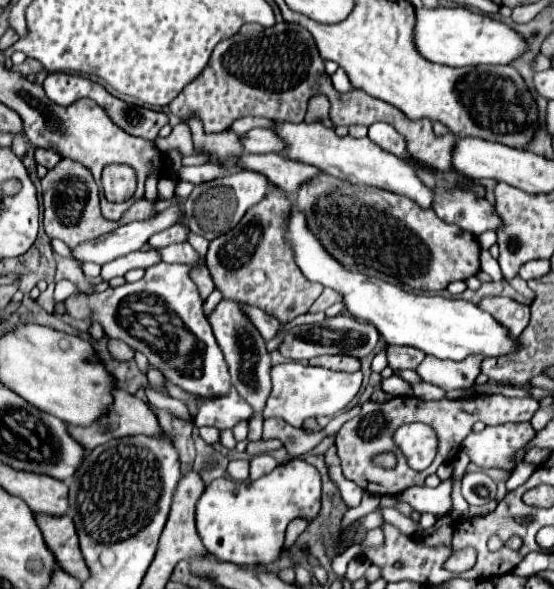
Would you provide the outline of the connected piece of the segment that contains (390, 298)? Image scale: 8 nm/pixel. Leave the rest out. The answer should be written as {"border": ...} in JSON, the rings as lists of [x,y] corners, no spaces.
{"border":[[[295,208],[289,218],[287,240],[293,244],[295,260],[301,272],[311,282],[319,282],[341,292],[351,316],[377,326],[379,334],[387,340],[387,344],[413,346],[441,360],[465,360],[473,354],[505,356],[521,348],[519,336],[511,336],[511,332],[491,314],[483,312],[479,306],[467,300],[433,296],[426,291],[406,291],[399,285],[369,278],[359,272],[349,272],[323,250],[319,240],[307,230],[303,214],[299,214]]]}

